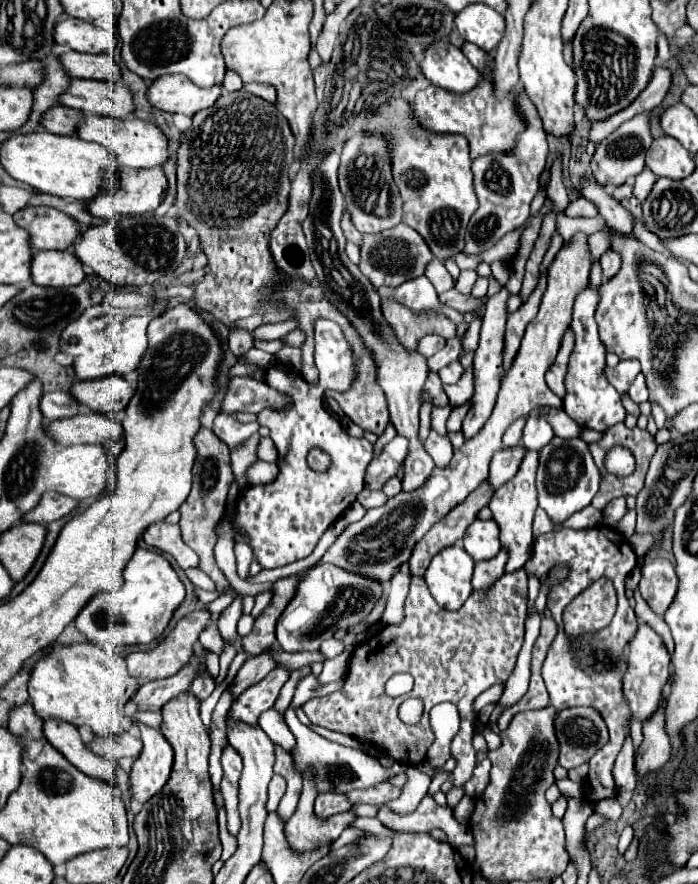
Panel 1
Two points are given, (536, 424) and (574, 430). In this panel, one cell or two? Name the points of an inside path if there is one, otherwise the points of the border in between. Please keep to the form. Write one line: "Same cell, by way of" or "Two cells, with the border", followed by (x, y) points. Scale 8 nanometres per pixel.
Two cells, with the border (539, 412), (547, 417), (548, 422), (551, 423), (552, 428), (556, 433), (556, 436)

